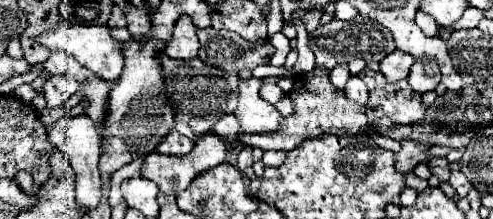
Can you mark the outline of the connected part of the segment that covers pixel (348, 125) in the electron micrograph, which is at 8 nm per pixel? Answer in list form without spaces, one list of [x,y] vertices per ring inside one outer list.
[[[314,68],[308,74],[298,74],[294,76],[294,90],[290,94],[292,104],[294,104],[294,114],[290,118],[282,118],[278,130],[274,132],[264,132],[261,134],[245,133],[238,134],[238,138],[228,138],[228,148],[238,148],[238,146],[252,146],[268,150],[294,150],[298,148],[304,140],[308,138],[318,138],[322,134],[338,134],[338,136],[354,136],[354,134],[366,134],[362,128],[368,128],[364,108],[356,106],[354,100],[348,100],[346,94],[338,88],[332,86],[328,72]]]

